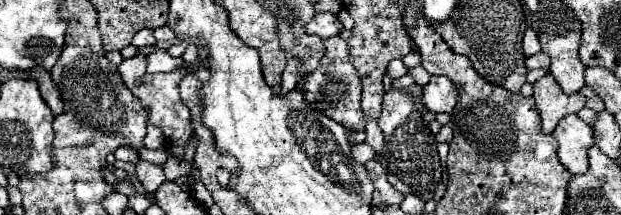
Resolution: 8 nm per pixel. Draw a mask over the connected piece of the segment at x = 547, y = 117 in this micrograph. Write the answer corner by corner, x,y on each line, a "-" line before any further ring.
546,75
534,83
534,101
542,117
544,133
552,133
560,119
564,119
570,113
578,113
586,105
584,95
580,93
566,95
552,75

